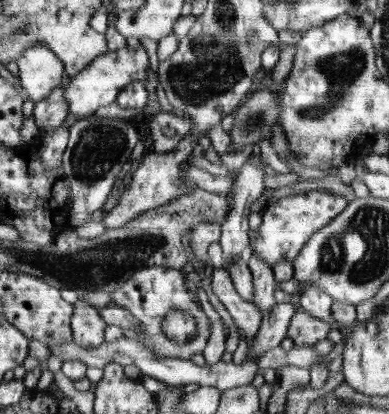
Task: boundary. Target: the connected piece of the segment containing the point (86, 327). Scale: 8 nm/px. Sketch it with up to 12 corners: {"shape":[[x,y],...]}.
{"shape":[[74,303],[70,325],[74,342],[99,347],[108,339],[99,310]]}

